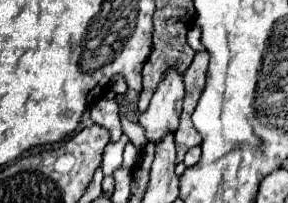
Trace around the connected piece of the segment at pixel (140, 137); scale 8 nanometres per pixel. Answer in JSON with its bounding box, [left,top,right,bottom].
[120,113,148,151]

